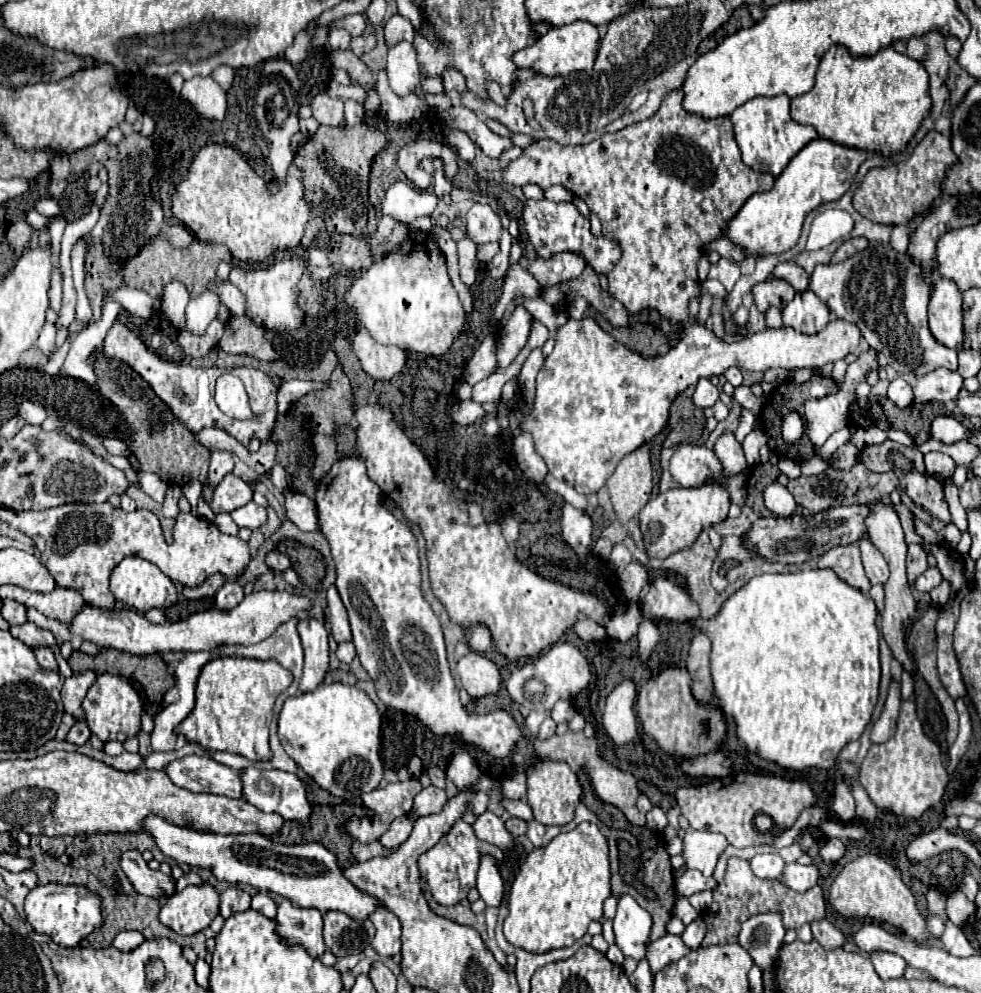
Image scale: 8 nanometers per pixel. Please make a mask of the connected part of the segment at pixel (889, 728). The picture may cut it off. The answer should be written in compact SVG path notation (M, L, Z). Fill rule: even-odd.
M891 682L889 696L885 700L885 708L883 708L879 720L871 728L871 742L873 744L883 744L883 742L887 742L893 736L895 724L897 724L897 716L899 716L899 708L901 708L899 684Z

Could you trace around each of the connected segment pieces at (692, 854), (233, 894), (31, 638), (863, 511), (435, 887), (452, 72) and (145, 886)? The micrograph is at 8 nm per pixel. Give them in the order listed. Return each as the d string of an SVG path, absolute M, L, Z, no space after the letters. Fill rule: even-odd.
M683 816L679 818L679 824L685 830L685 838L683 838L685 864L689 868L695 868L695 870L703 872L705 876L711 876L721 852L729 844L727 838L723 834L717 834L717 832L693 830Z
M233 886L233 888L227 888L227 890L221 894L221 912L219 912L219 914L221 914L223 918L229 918L229 916L235 914L235 912L249 910L249 906L251 906L251 896L249 896L245 890Z
M25 622L21 626L11 626L9 632L13 634L13 638L19 638L29 648L35 648L35 646L41 646L41 644L53 648L57 644L57 638L55 638L53 632L43 630L43 628L35 626L33 622Z
M853 504L853 506L837 506L823 510L813 516L787 516L787 518L759 518L753 528L747 532L747 544L753 546L763 560L769 562L781 562L781 564L801 564L813 558L819 558L829 548L845 546L859 542L863 536L867 536L865 530L865 518L871 514L869 504Z
M457 820L453 824L453 828L427 852L423 852L419 856L419 872L421 878L427 882L429 892L433 896L433 900L441 906L453 906L461 900L467 898L467 892L475 886L475 878L477 878L477 870L479 870L479 858L481 854L491 854L497 856L497 860L503 860L503 852L487 842L481 842L475 834L473 828L469 824L465 824L463 820Z
M447 66L443 70L443 84L445 84L445 92L449 92L453 88L457 88L459 92L465 92L465 76L453 66Z
M129 850L123 854L121 870L129 878L129 882L135 886L135 890L143 896L151 896L151 898L157 898L159 902L165 902L169 896L177 892L175 878L163 872L149 870L139 850Z

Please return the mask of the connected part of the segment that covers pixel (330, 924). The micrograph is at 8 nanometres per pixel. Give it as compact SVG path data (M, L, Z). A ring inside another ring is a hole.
M325 912L323 922L325 944L337 958L347 954L361 954L365 950L369 940L361 922L341 912Z

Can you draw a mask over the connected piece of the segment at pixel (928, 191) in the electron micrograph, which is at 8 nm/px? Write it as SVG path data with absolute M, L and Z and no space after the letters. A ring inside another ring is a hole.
M931 130L913 150L913 154L905 162L871 168L859 188L853 194L853 208L877 224L907 224L913 214L923 214L931 208L933 200L941 196L939 184L945 178L947 166L955 164L957 156L951 150L951 140L943 134Z

